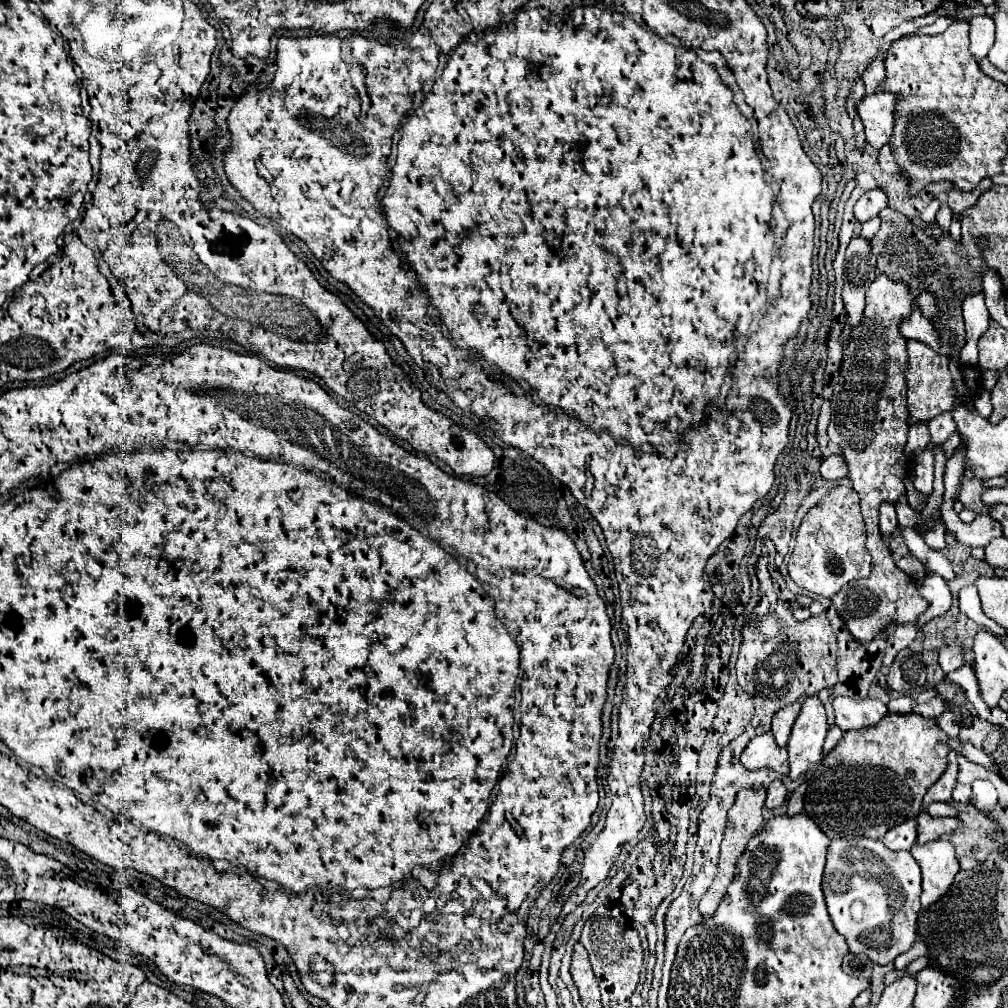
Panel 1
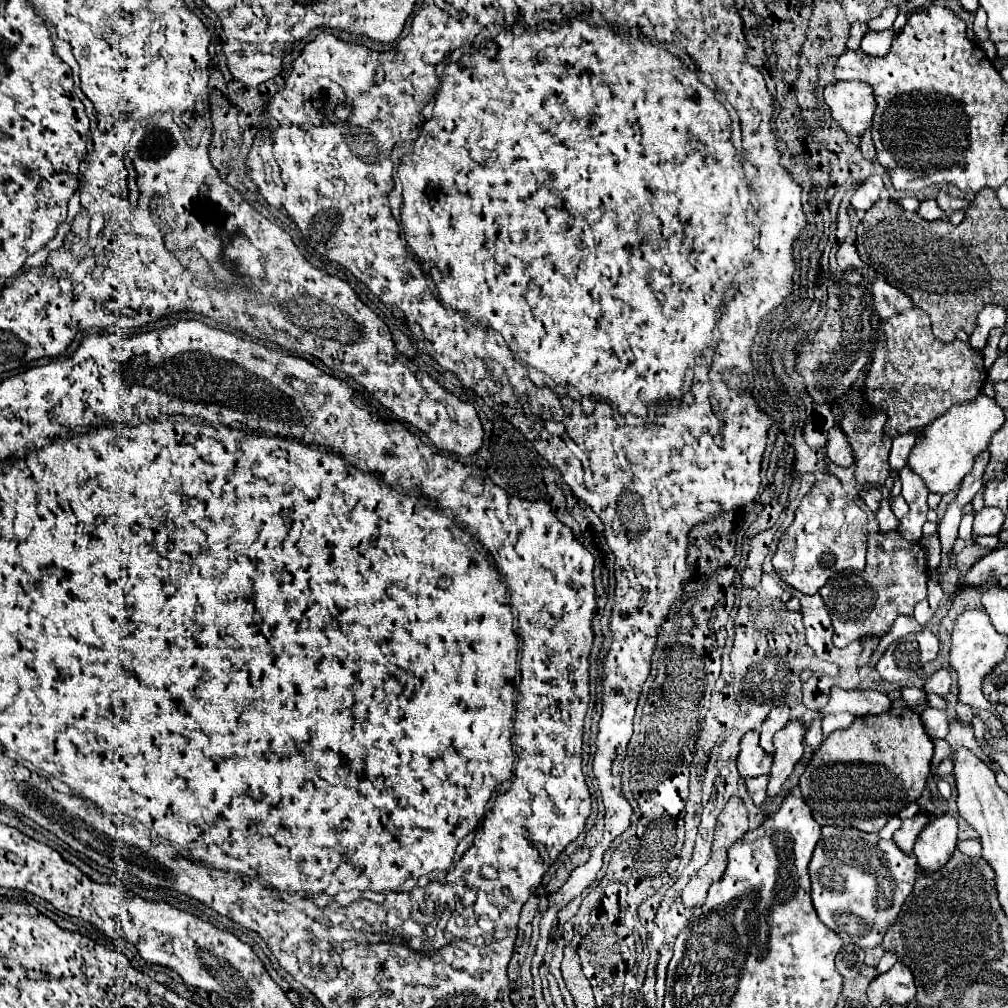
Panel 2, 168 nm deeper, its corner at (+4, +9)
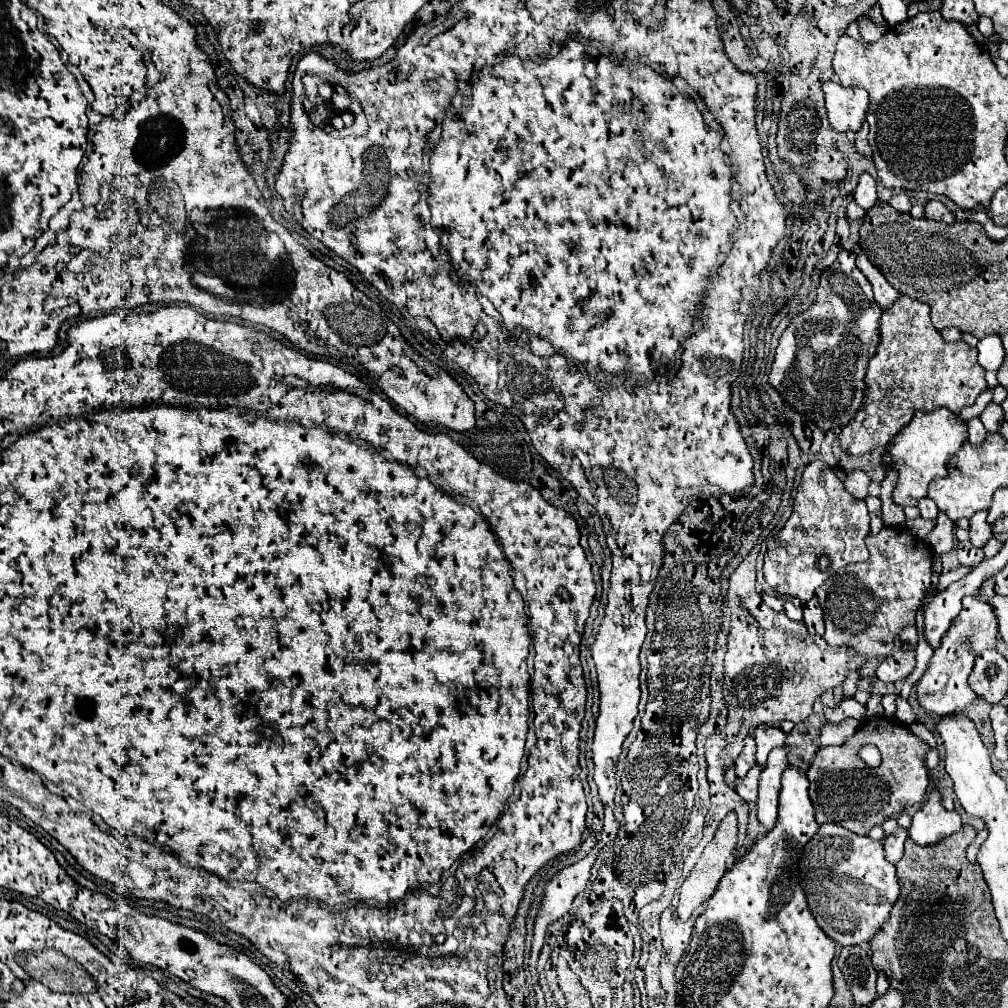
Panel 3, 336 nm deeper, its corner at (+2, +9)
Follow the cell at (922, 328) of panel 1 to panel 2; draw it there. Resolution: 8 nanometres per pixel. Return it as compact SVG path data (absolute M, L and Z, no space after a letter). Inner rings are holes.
M878 277L874 281L872 295L874 295L876 313L882 321L890 319L892 315L898 315L900 311L908 311L914 307L912 299L906 293L902 293L900 289L892 287L888 281L884 281L884 277Z

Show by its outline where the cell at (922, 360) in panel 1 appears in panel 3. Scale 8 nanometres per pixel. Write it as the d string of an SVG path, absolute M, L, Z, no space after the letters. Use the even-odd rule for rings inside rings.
M898 295L882 313L880 323L880 347L868 365L862 407L840 433L840 445L850 455L862 455L876 447L884 451L918 409L932 411L934 407L948 407L958 413L962 407L972 405L986 389L984 369L976 361L978 351L964 341L944 343L930 321L930 307L926 303Z

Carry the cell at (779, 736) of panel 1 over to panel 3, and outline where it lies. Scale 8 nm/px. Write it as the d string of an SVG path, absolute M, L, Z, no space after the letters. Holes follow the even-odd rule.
M758 725L754 731L754 741L756 741L756 763L760 767L766 765L768 753L774 747L784 747L784 739L786 733L778 727L770 727L770 725Z

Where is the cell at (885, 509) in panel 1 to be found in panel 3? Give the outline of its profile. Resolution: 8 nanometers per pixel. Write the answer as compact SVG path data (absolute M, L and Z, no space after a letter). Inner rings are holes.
M852 471L852 473L844 473L842 475L842 483L844 487L856 497L856 499L864 499L868 495L868 485L870 485L870 477L862 471Z

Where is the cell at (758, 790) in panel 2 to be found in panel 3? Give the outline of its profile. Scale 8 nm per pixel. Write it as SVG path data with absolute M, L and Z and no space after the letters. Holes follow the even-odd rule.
M754 765L748 775L744 779L738 779L736 783L736 793L744 799L744 801L756 801L758 799L758 779L760 779L760 767Z

